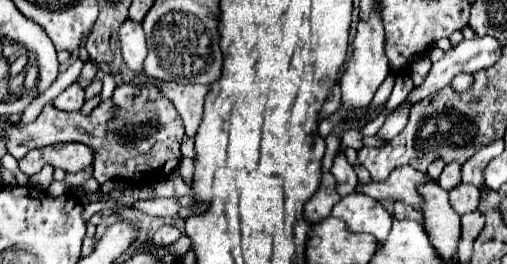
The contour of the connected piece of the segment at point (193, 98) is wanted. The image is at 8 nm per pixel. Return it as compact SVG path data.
M138 74L132 80L134 86L148 86L154 84L162 96L166 96L178 110L178 114L184 120L186 126L186 136L194 136L200 120L202 120L202 104L204 104L204 94L208 92L208 86L196 86L196 84L180 84L180 82L164 82L164 80L154 80L144 74Z

